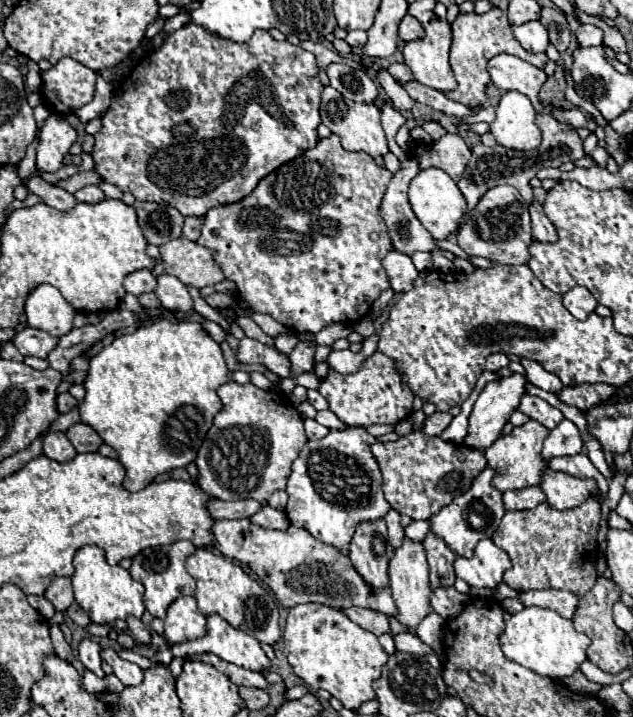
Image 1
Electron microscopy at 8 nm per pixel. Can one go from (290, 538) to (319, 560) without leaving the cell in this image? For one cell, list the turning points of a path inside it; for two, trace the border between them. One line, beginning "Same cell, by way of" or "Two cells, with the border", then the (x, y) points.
Same cell, by way of (312, 555)

